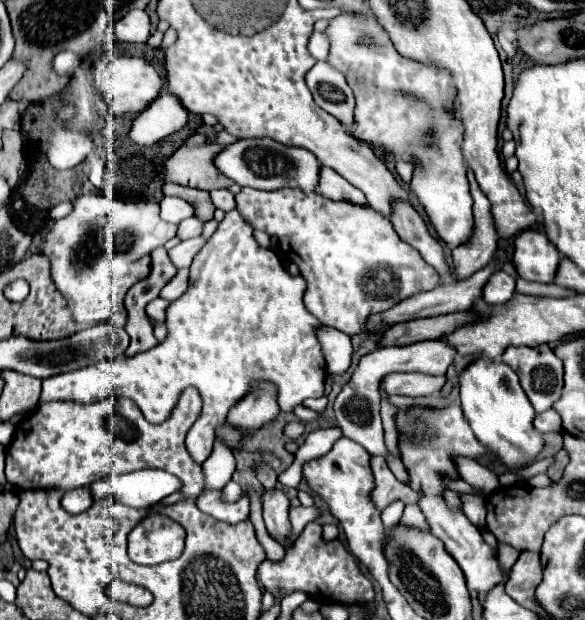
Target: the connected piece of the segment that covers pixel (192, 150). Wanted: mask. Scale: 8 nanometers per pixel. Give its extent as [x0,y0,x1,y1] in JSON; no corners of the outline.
[164,134,232,190]

